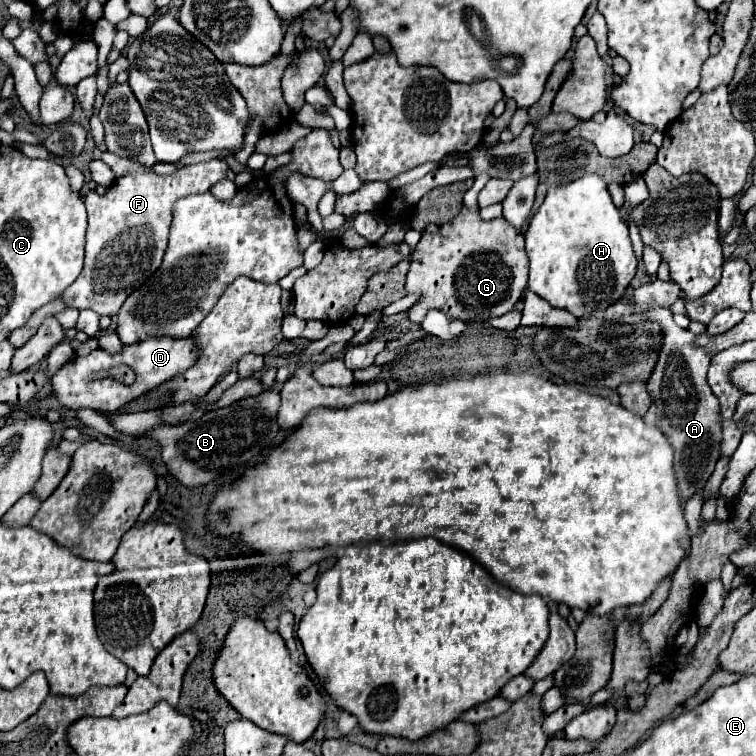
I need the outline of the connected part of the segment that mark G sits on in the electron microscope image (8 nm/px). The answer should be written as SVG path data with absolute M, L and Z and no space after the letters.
M466 209L448 223L440 225L438 233L422 233L420 243L414 249L412 265L406 277L406 291L408 293L422 293L424 301L414 305L408 315L410 321L416 323L428 309L440 309L442 313L452 313L452 317L464 317L468 325L486 321L498 315L504 315L514 309L516 301L522 297L528 283L528 259L524 253L524 237L504 219L484 221L478 215L478 209Z

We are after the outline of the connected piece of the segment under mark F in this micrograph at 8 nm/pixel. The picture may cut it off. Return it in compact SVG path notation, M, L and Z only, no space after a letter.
M212 159L208 163L188 165L176 169L172 175L158 175L152 171L142 173L128 173L124 177L118 177L104 195L98 195L96 191L88 191L82 201L88 211L88 233L86 233L86 257L84 257L84 269L80 277L62 293L62 301L72 309L92 309L98 315L116 315L126 301L126 297L136 291L162 263L166 245L168 245L168 233L172 223L172 205L180 197L206 193L210 187L224 179L228 171L228 165L220 159Z

